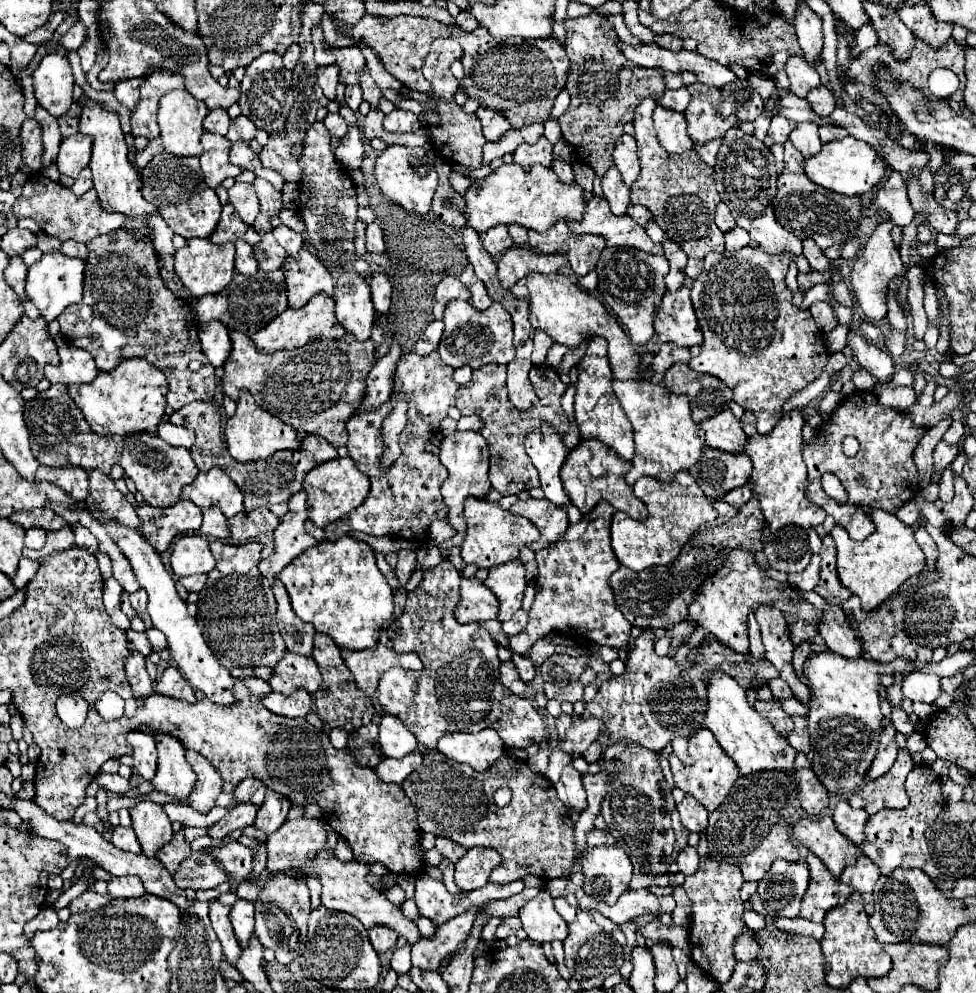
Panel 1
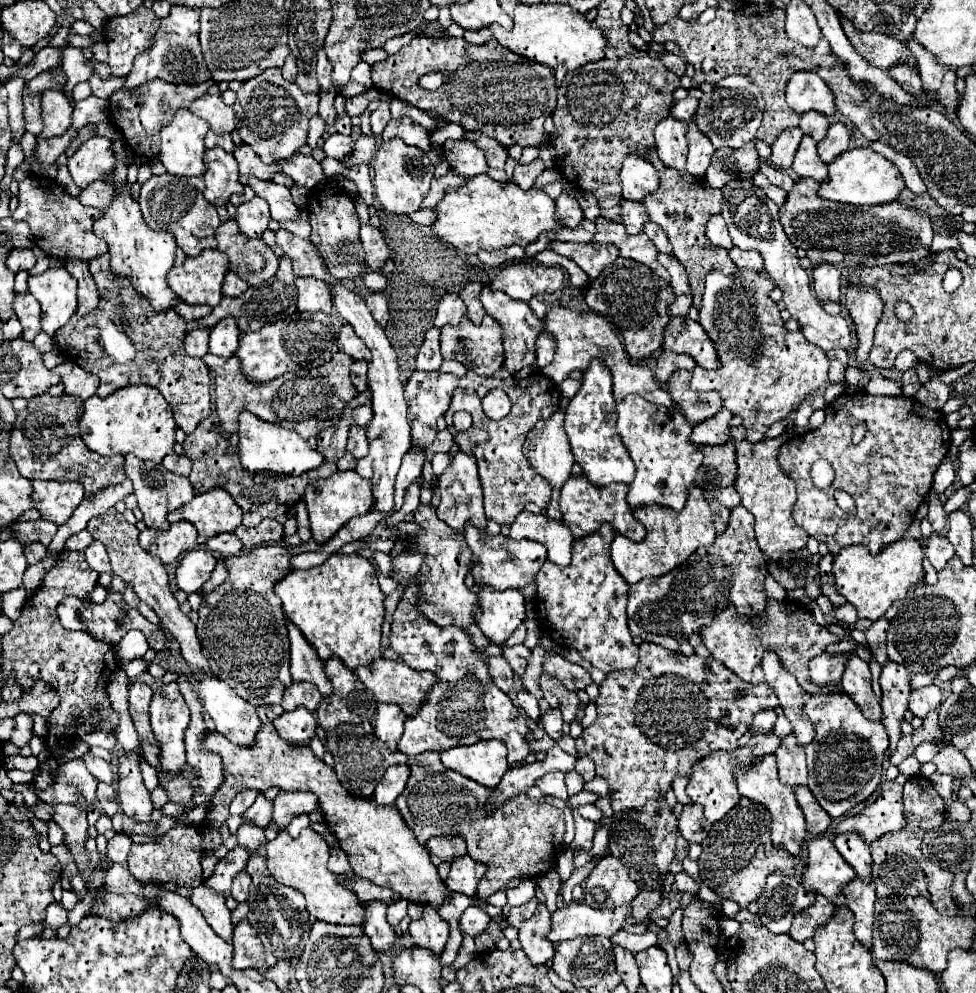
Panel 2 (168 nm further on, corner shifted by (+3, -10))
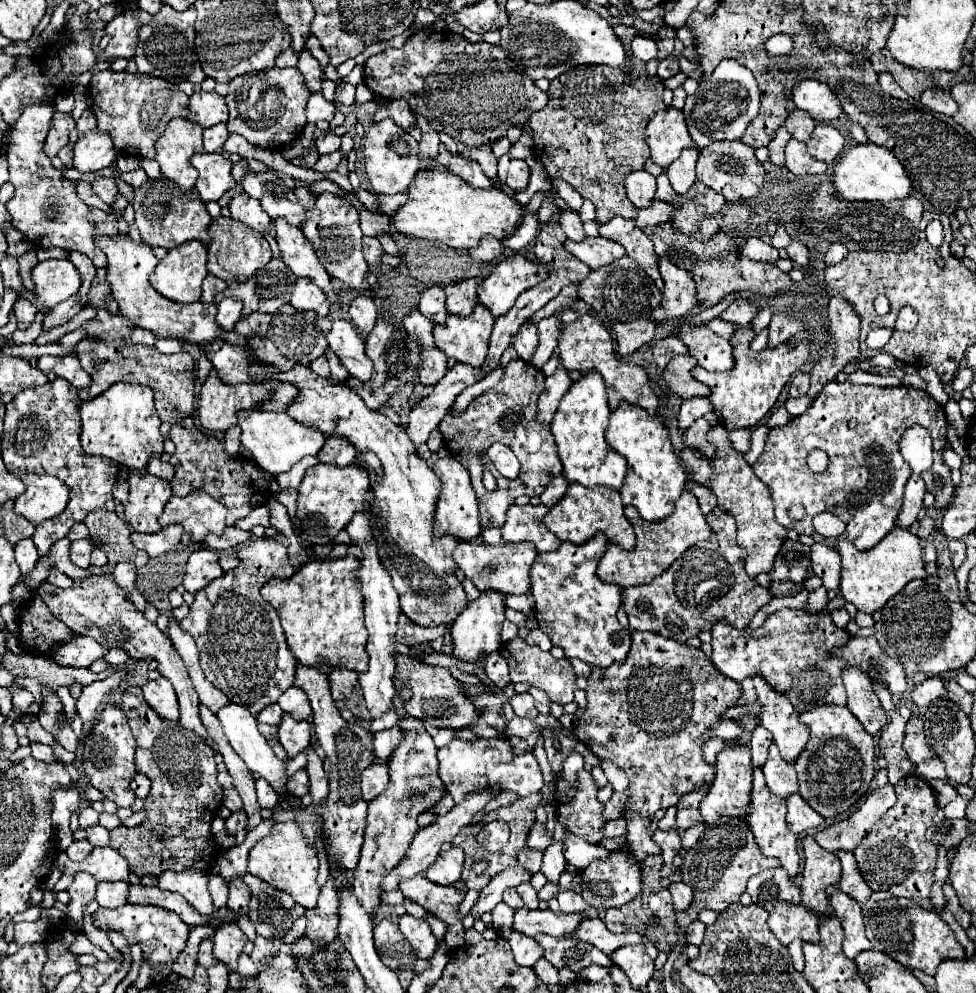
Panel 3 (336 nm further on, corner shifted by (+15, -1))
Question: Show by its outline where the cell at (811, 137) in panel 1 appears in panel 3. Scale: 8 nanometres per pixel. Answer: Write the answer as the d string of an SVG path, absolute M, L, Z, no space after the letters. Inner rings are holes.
M793 137L787 141L785 157L787 157L785 167L793 175L821 175L821 173L827 171L827 163L821 163L819 159L813 159L807 153L805 143L801 143L801 141L793 139Z

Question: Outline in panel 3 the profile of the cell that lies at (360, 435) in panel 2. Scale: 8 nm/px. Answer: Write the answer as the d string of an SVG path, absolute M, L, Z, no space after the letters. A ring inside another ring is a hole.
M329 437L317 457L319 457L321 463L347 467L347 465L353 463L355 455L357 455L357 449L353 449L353 443L349 443L349 439L345 439L345 437Z

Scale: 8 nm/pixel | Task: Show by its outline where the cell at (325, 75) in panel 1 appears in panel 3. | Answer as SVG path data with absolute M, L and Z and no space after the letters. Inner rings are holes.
M311 93L305 111L307 111L307 121L309 123L317 123L321 119L331 121L333 113L335 113L335 105L331 101L325 101L325 97L321 93Z

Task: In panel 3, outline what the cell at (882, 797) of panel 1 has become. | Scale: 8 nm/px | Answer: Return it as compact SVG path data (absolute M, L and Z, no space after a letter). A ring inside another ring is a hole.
M887 783L885 787L877 787L867 795L863 805L847 819L817 831L815 841L831 853L837 853L839 849L853 851L869 833L869 829L883 817L883 813L889 807L893 807L893 803L895 803L893 785Z

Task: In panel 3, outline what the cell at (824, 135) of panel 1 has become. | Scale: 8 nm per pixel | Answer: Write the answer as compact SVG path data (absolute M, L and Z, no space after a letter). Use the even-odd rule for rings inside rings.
M821 121L817 123L811 139L807 141L807 149L809 149L809 155L815 157L815 159L821 159L825 161L827 165L831 165L839 153L843 151L845 147L845 139L843 135L833 127L831 121Z

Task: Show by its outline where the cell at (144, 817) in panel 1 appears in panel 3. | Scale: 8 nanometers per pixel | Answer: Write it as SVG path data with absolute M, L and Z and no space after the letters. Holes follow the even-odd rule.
M115 705L105 707L93 729L87 731L85 737L81 739L81 763L83 763L83 773L91 781L91 785L99 789L107 799L111 799L117 807L131 807L135 801L135 793L129 785L137 773L133 755L135 755L135 739L129 729L125 713Z

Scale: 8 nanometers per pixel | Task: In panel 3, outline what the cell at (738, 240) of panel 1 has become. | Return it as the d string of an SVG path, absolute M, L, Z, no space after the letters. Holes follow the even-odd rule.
M757 237L743 239L743 243L739 243L739 247L737 247L737 253L745 255L751 261L767 261L767 263L775 263L779 257L779 253L773 245L765 243L763 239L757 239Z

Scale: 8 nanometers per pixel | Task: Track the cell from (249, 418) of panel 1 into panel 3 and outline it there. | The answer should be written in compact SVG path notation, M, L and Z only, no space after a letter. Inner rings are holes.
M239 411L237 425L241 427L241 445L251 453L251 459L271 475L289 471L305 455L317 455L325 443L321 431L297 423L287 413L267 413L267 411Z

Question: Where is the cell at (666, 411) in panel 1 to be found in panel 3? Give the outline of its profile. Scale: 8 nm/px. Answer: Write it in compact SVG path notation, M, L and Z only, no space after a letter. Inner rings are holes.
M621 401L609 415L609 425L605 431L607 443L627 459L627 477L621 487L623 505L637 507L639 515L647 521L661 521L675 509L677 497L685 491L689 479L683 461L675 455L669 429L661 415L651 415L639 405Z

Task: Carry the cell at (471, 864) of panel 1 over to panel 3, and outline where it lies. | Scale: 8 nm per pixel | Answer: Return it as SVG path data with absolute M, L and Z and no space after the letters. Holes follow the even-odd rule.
M451 847L449 851L441 851L435 863L427 869L427 879L439 885L451 885L461 877L465 861L465 851Z

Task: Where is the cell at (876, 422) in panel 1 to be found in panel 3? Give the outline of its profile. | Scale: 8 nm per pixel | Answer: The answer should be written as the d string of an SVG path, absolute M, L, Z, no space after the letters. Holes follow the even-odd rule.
M831 381L803 415L795 417L785 427L773 427L769 431L765 449L753 465L755 473L771 487L775 519L785 529L811 535L811 519L821 511L829 511L837 515L847 529L841 537L833 539L813 533L817 543L835 547L839 539L849 539L861 551L875 547L895 527L901 511L911 467L903 461L897 441L911 425L925 427L933 439L933 467L923 471L921 479L927 483L927 489L935 493L935 507L945 507L953 495L953 483L951 469L941 459L941 451L947 445L947 417L943 407L925 391L905 385L875 387ZM849 419L857 421L855 429L849 429ZM813 449L823 449L829 455L829 465L823 473L813 473L807 465L807 455ZM935 479L941 479L943 487L935 485ZM791 503L801 503L805 507L805 517L801 521L789 517Z

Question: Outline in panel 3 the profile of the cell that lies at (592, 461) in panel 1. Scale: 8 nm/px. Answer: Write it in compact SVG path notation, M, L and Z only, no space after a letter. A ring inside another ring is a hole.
M569 483L565 495L549 509L549 513L543 517L543 523L549 527L549 531L553 531L561 541L571 541L575 545L585 543L587 539L591 539L597 531L603 531L609 541L625 547L625 549L633 549L635 543L635 533L633 533L633 525L629 523L629 519L625 519L623 513L623 503L619 497L619 491L609 489L609 487L595 487L595 489L587 489L579 483Z

